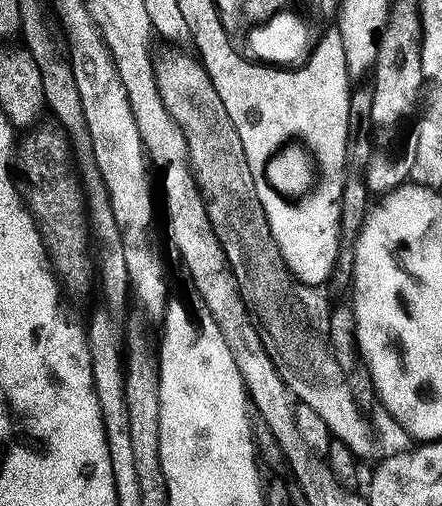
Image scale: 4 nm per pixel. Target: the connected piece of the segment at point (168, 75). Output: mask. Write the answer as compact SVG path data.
M171 51L175 53L167 53L163 58L154 62L155 67L155 82L157 83L157 91L161 95L161 103L165 103L165 111L169 111L171 121L181 131L181 135L185 139L185 147L187 148L187 162L191 164L191 174L195 177L195 182L201 195L203 196L203 202L205 203L205 211L209 215L209 223L213 223L213 231L217 235L217 239L221 243L223 248L223 254L227 260L227 266L231 268L231 273L235 277L235 282L239 288L239 294L241 299L245 303L247 308L247 314L251 316L251 321L257 327L257 331L261 335L261 343L265 347L265 351L269 351L269 359L273 359L273 367L277 367L277 375L281 375L281 379L285 383L287 392L291 394L292 398L298 404L305 407L313 407L313 411L317 411L317 415L321 415L321 419L325 419L325 427L329 427L332 438L341 443L345 443L345 447L349 447L349 451L353 451L353 455L356 459L364 459L363 457L371 457L375 453L375 433L371 430L369 422L363 418L363 413L359 410L359 405L355 402L355 393L351 390L351 385L347 382L347 377L343 374L343 369L339 366L339 361L333 354L327 350L326 345L323 343L324 338L320 334L316 333L310 325L307 324L307 318L303 316L302 312L297 308L296 302L293 300L293 278L287 265L283 261L281 251L277 247L277 243L273 239L273 235L269 231L269 223L265 219L265 211L261 207L261 203L257 199L257 191L255 190L255 177L249 171L249 163L245 163L245 151L241 147L241 139L237 135L237 131L233 127L233 123L229 119L229 115L225 111L225 107L221 103L221 99L217 95L217 91L213 87L213 83L209 79L209 75L199 64L198 60L194 56L186 57L186 52L183 51Z

